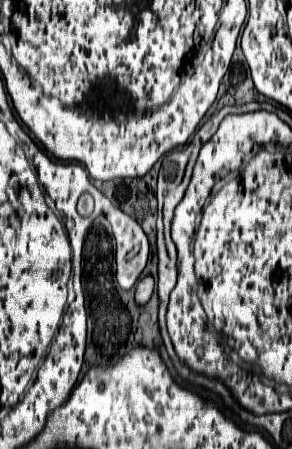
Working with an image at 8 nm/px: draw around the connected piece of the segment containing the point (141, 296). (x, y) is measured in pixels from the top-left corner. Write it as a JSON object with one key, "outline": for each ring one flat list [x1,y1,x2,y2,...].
{"outline":[[146,276,146,278,142,278,140,282,138,282,138,286,136,286,136,304,138,306,144,306,148,300,150,300,150,296,152,296,152,290,154,290,154,280,150,278,150,276]]}

